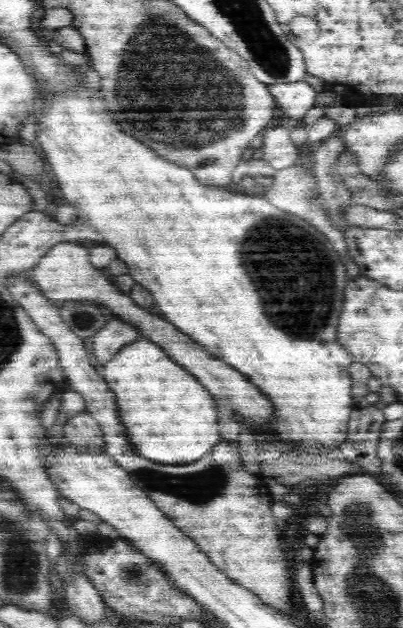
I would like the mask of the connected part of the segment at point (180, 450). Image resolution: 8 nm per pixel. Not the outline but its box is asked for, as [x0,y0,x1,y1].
[100,338,220,465]

